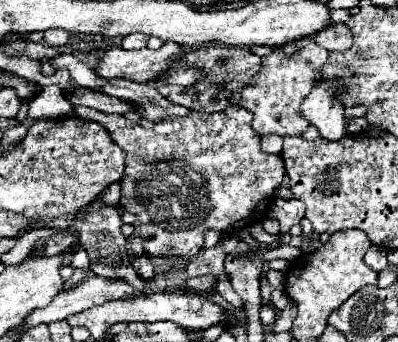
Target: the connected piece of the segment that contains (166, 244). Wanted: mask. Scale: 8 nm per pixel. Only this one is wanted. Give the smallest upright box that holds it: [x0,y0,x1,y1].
[74,105,284,259]

